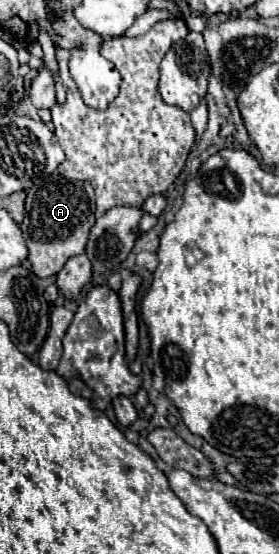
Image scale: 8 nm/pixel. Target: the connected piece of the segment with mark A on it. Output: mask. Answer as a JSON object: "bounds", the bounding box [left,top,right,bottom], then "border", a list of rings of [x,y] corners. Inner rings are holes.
{"bounds":[21,172,95,278],"border":[[[57,172],[51,174],[49,178],[33,184],[31,190],[27,190],[27,200],[25,200],[25,220],[21,224],[21,232],[29,250],[27,260],[31,262],[31,272],[37,274],[39,278],[49,278],[57,274],[65,262],[71,256],[79,256],[85,252],[85,244],[89,238],[89,230],[95,224],[95,194],[89,182],[79,182],[79,180],[67,180],[59,176]]]}

